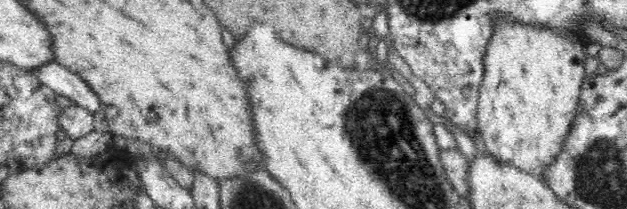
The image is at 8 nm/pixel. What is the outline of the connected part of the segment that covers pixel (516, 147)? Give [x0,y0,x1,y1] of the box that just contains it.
[477,19,588,178]

